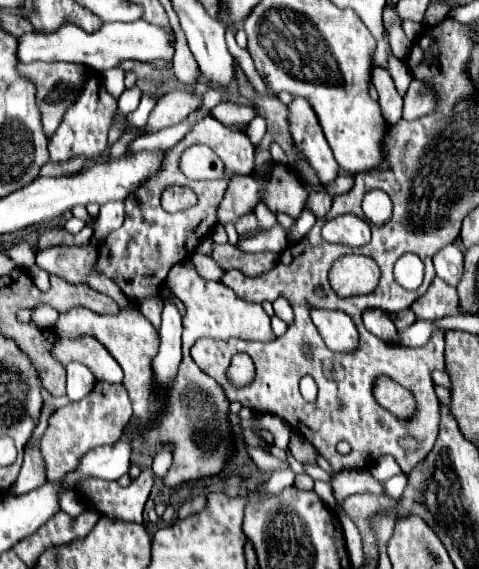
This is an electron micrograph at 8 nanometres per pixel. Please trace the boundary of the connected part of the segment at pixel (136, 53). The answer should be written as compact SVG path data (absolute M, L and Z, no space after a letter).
M143 19L135 23L105 23L99 31L85 33L81 27L75 25L63 25L55 33L27 33L19 39L19 51L17 57L23 63L31 61L71 61L87 65L95 71L105 71L115 67L117 63L125 59L137 59L137 61L153 61L153 59L171 59L173 57L173 43L169 41L169 35L151 23L145 23Z

